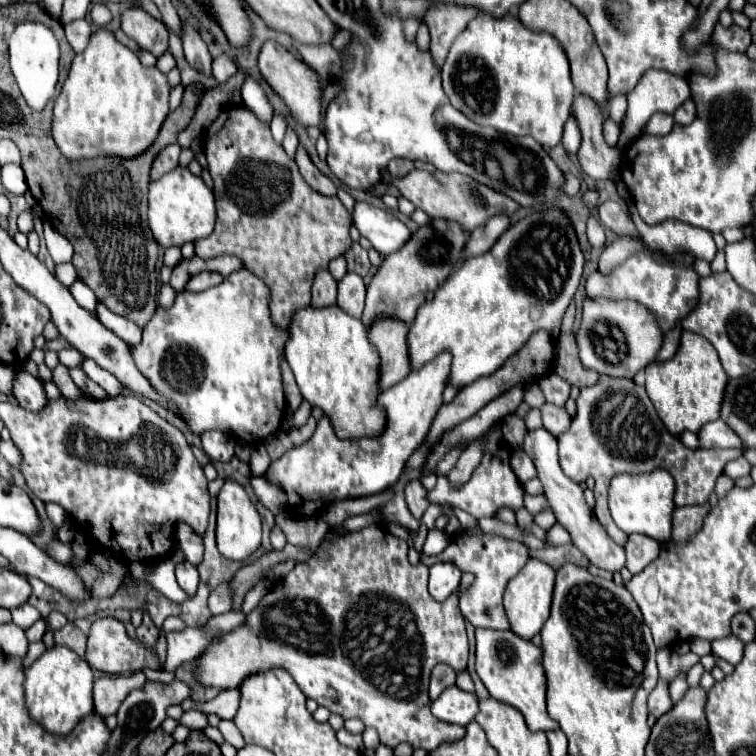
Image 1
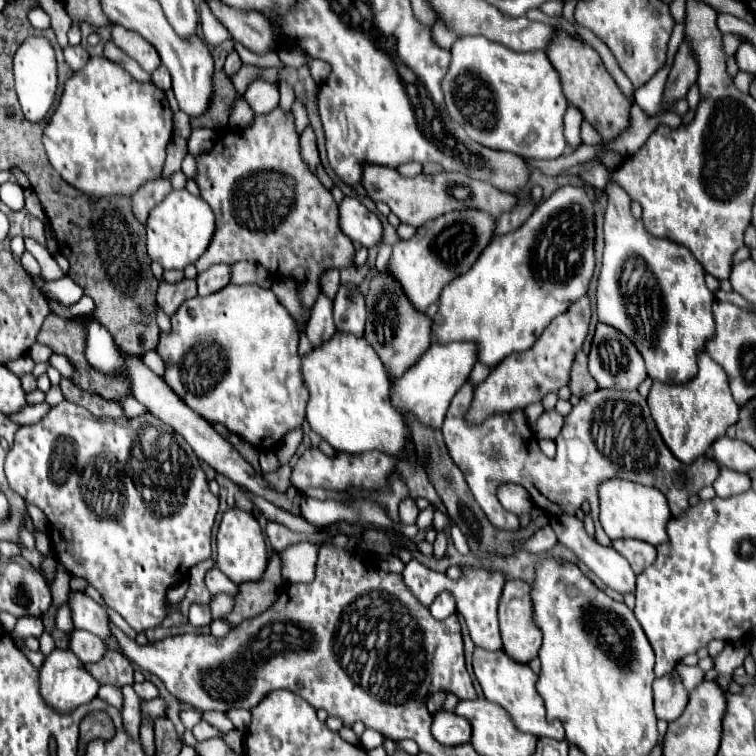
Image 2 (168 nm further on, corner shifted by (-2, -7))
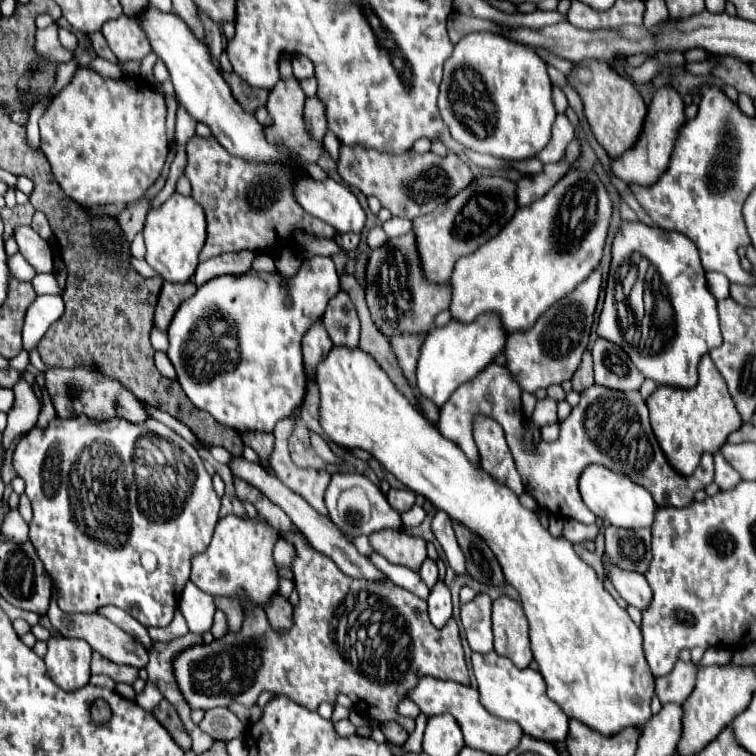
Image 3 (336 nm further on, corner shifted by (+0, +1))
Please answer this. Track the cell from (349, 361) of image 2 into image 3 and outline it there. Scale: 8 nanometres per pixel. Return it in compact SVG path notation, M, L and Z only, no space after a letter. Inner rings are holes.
M334 346L318 364L316 382L320 386L320 424L336 444L370 452L406 488L414 494L422 494L436 510L444 510L452 522L480 536L496 554L506 582L520 594L524 614L530 622L534 660L548 684L548 696L564 710L564 714L584 722L604 736L612 736L628 726L642 728L652 716L650 698L654 694L654 676L642 654L640 628L630 620L628 612L616 604L594 568L578 558L572 544L562 536L550 536L534 510L522 506L508 486L472 464L452 440L444 438L438 428L430 424L422 412L396 390L396 386L392 386L384 370L380 370L380 366L360 348L350 350Z

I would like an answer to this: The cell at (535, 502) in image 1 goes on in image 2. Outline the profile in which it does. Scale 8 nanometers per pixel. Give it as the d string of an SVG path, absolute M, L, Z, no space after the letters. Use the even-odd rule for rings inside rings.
M516 484L500 486L500 490L498 490L498 500L500 500L500 504L502 504L508 512L512 512L512 514L516 514L516 516L522 516L522 514L526 514L526 512L532 508L532 502L530 502L530 498L528 498L528 494L526 494L526 488L516 486Z

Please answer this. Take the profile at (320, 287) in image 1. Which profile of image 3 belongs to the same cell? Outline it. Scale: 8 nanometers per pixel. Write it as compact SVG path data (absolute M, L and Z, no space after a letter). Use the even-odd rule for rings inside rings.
M318 320L304 336L302 340L302 354L304 354L304 368L306 376L314 378L316 376L316 366L322 362L322 358L328 356L328 350L332 350L332 340L326 334L324 324Z

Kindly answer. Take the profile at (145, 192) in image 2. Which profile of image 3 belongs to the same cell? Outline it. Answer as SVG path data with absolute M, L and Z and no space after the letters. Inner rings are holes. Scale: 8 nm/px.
M136 200L136 202L128 204L128 208L124 208L120 212L120 216L118 216L120 230L124 230L124 236L128 238L128 244L144 228L144 220L146 220L148 208L150 208L150 202L148 200Z

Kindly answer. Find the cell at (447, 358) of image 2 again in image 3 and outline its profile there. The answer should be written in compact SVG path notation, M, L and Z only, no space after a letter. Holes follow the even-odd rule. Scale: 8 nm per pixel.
M496 312L482 314L470 324L450 320L446 326L430 330L418 358L416 378L418 378L420 392L426 398L430 398L436 406L442 406L458 386L462 386L464 382L470 382L490 362L494 362L498 354L504 352L506 336L508 334Z

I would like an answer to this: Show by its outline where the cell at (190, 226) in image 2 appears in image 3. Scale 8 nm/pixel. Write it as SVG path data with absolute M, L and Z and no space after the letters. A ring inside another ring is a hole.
M174 192L160 208L150 210L144 226L146 262L166 282L184 284L190 280L198 266L198 254L206 240L206 216L204 210L190 198Z

